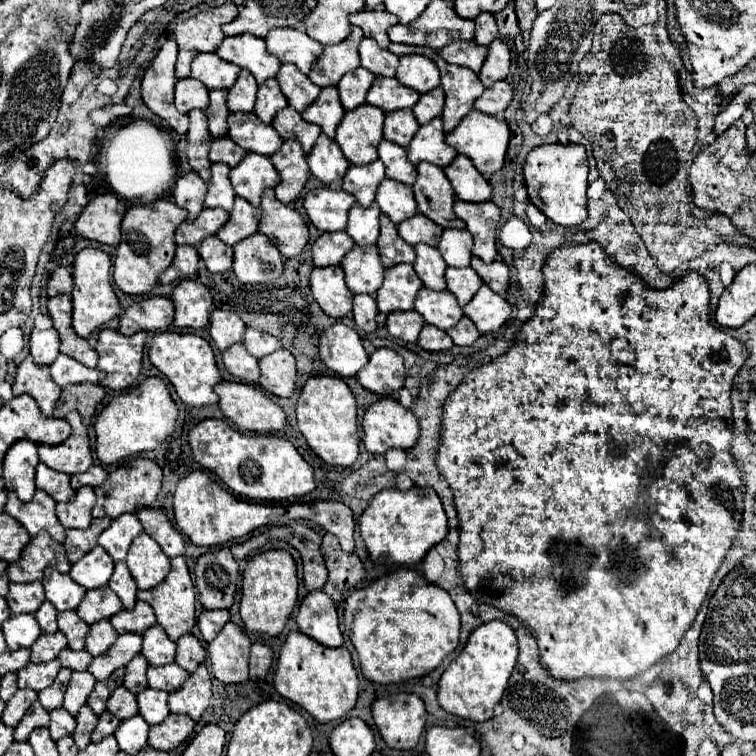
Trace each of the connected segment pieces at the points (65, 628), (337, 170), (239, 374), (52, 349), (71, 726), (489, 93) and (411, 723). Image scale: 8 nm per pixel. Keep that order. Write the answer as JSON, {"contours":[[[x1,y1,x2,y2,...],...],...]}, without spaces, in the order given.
{"contours":[[[75,610,59,612,57,624,59,624,59,630,67,636,71,650,83,650,85,648,85,636,89,632,89,626,77,616]],[[321,134,317,138,311,154,307,156,307,162,309,162,311,174,317,180,321,180,323,184,339,182,349,168,349,162,343,156,343,152,339,150,337,142,327,138,325,134]],[[235,344,235,346,231,346,231,350,225,350,223,364,237,380,241,380,245,384,259,382,259,376,261,376,259,360,255,360,251,354,247,354,243,344]],[[55,328,31,332,31,356,37,364,51,364,59,356,59,334]],[[55,708,55,710,51,710,49,730,51,730,51,738,57,742,59,738,73,734,73,730,75,730,75,718,65,708]],[[501,80,495,82,491,88,487,88,475,102,475,110,483,112,483,114,491,114,491,116,501,116,507,106,513,100,513,88,509,82]],[[393,694,371,706,373,720,389,748,411,750,425,732,427,710,417,694]]]}

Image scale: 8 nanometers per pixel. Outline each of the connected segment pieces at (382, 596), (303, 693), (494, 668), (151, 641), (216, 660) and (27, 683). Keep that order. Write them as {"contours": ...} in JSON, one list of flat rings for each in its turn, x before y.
{"contours":[[[400,567,349,594,343,622,359,654,363,676,377,684,421,678,459,646,459,612,451,596,411,568]],[[301,632,287,636,277,660,273,684,283,698,307,710,321,724,345,718,347,712,353,710,359,694,359,678,349,650,343,646,327,648]],[[491,620,487,624,481,624,471,632,461,654,443,672,439,680,439,692,437,692,439,706,449,714,473,722,485,722,493,718,493,710,499,704,507,688,509,676,515,668,517,654,519,654,517,636,509,624,501,620]],[[157,624,143,634,143,650,141,654,147,658,149,666,165,666,175,660,175,642,171,642,165,630]],[[227,622,219,636,207,646,213,676,223,684,247,682,249,650,251,640,247,634,243,634,237,624]],[[51,660,47,664,27,664,23,670,17,672,19,688,31,688,35,692,41,692,43,688,53,684,59,670,61,670,59,660]]]}

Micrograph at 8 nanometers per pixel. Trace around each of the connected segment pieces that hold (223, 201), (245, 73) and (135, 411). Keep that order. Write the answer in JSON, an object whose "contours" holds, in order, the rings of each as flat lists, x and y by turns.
{"contours":[[[211,164,211,182,205,196,205,208,223,208,231,210,235,202,235,190,229,180,229,166,223,164]],[[241,70,233,88,229,88,227,106,231,112,253,112,257,98,257,82,249,70]],[[147,378,133,390,115,396,95,420,97,458,103,464,115,464,127,456,155,450,171,436,177,424,177,406,161,378]]]}

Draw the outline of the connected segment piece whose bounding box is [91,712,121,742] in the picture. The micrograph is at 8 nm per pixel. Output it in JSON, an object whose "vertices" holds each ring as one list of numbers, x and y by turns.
{"vertices":[[103,712,103,714,99,716,99,724,97,724,97,728,95,728,93,736,91,736,93,742,101,742,105,736,111,736,119,724,121,724,119,718,115,718,115,716,109,714,109,712]]}

